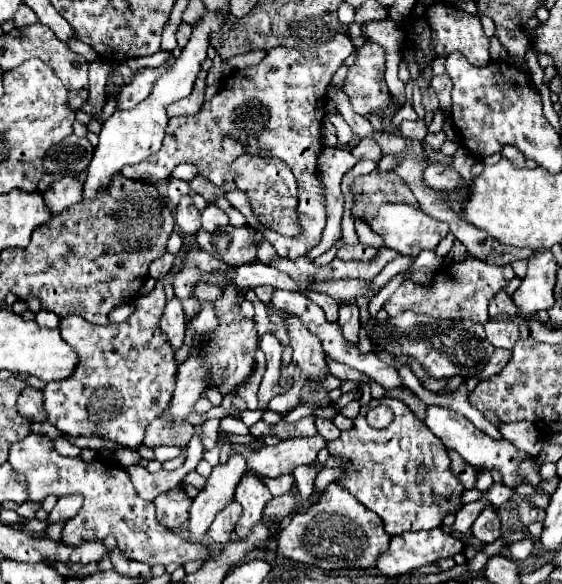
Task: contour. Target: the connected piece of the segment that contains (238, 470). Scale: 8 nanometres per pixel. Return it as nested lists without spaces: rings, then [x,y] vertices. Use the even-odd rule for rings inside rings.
[[[232,452],[226,464],[218,464],[212,468],[212,474],[208,476],[204,488],[192,500],[188,520],[192,542],[202,542],[216,514],[234,500],[234,490],[246,470],[246,458],[240,452]]]

